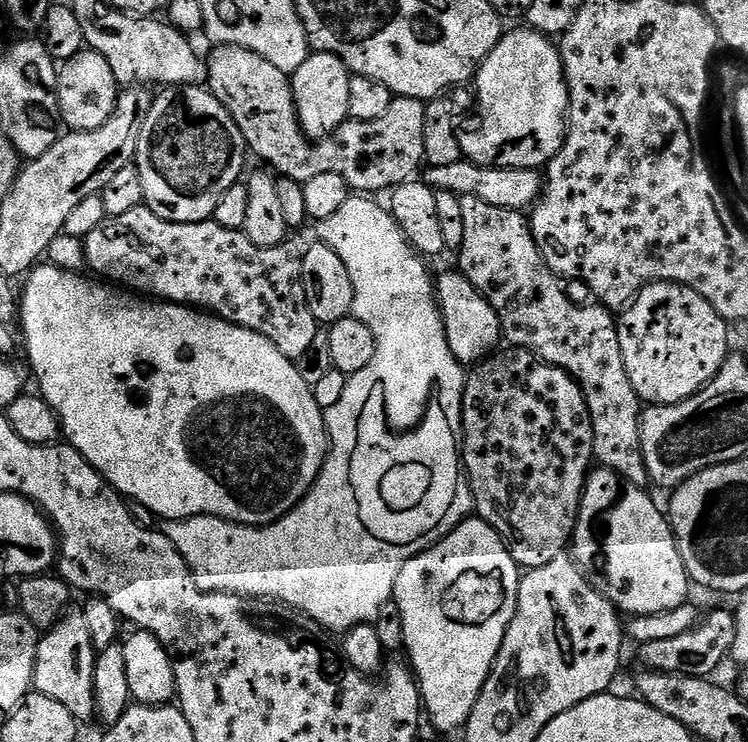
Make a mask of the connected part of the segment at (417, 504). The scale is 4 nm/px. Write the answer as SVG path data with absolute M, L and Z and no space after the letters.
M364 194L349 195L340 210L335 211L325 220L319 221L318 224L318 228L320 228L319 243L329 244L334 250L334 254L338 254L338 258L342 258L342 262L346 262L346 271L350 273L354 286L351 315L366 326L370 326L370 334L374 334L376 339L376 349L374 358L370 358L366 367L358 370L358 374L348 377L348 391L342 394L340 406L331 409L330 415L327 417L328 456L324 459L324 465L318 478L312 484L312 489L300 501L299 509L290 510L282 519L275 520L273 524L249 526L235 524L217 516L192 516L188 520L169 520L162 528L164 537L175 546L178 554L182 554L182 558L187 562L192 576L203 592L228 592L231 596L267 598L269 601L295 608L296 611L304 613L332 634L349 632L359 624L375 625L382 606L389 604L395 597L398 574L402 574L402 566L406 566L406 562L410 562L410 558L414 558L420 552L425 552L432 544L437 544L442 537L453 532L474 512L472 487L468 484L462 459L462 437L464 435L462 402L464 401L466 368L451 352L440 306L434 291L434 280L432 276L428 277L428 268L424 265L427 263L408 243L408 237L392 217L391 211L385 205L383 208L382 205L375 204L372 200L375 199Z

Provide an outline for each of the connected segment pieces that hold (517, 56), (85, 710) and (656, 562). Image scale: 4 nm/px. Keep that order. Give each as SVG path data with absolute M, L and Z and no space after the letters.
M521 26L521 28L516 28L513 32L505 31L503 35L500 37L500 41L498 42L498 46L494 46L494 50L490 50L490 54L485 60L480 64L480 71L476 73L474 77L474 85L476 84L476 88L474 87L474 100L478 105L478 112L480 108L480 116L484 121L481 122L480 128L476 128L473 132L468 132L468 130L461 131L460 134L460 151L462 153L463 159L467 161L471 161L474 164L480 164L484 168L530 168L530 169L543 169L549 162L551 162L558 153L560 153L560 148L564 145L564 137L566 135L566 117L568 114L568 83L566 82L566 78L564 77L564 63L562 62L562 58L560 57L559 47L549 37L543 36L541 32L535 32L534 29Z
M69 611L61 618L56 627L47 629L40 636L40 644L36 647L36 665L32 675L35 691L46 698L54 698L54 702L62 702L62 706L66 706L66 710L70 710L70 714L77 722L84 722L84 720L95 721L94 666L96 665L97 655L98 650L92 645L90 630L86 630L86 618L83 611Z
M593 467L584 484L576 529L572 531L571 559L580 566L585 578L621 613L635 618L646 614L662 614L682 606L689 599L690 581L676 545L669 517L644 493L643 487L629 484L614 470Z

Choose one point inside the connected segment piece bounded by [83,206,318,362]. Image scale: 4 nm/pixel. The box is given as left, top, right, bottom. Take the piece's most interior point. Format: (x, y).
(205, 265)

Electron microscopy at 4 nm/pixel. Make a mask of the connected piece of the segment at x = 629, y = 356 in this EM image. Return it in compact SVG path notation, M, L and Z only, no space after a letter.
M670 282L648 284L636 295L636 299L627 308L623 309L618 320L618 342L622 346L622 362L626 362L626 374L630 378L630 386L634 386L634 390L640 395L641 401L648 406L677 404L686 398L690 398L695 392L702 391L716 377L718 370L722 370L726 358L730 355L728 328L730 328L729 321L724 320L718 314L718 310L714 310L714 306L710 306L710 302L706 302L706 298L702 298L702 294L698 294L693 288L687 288L681 284L671 284Z

